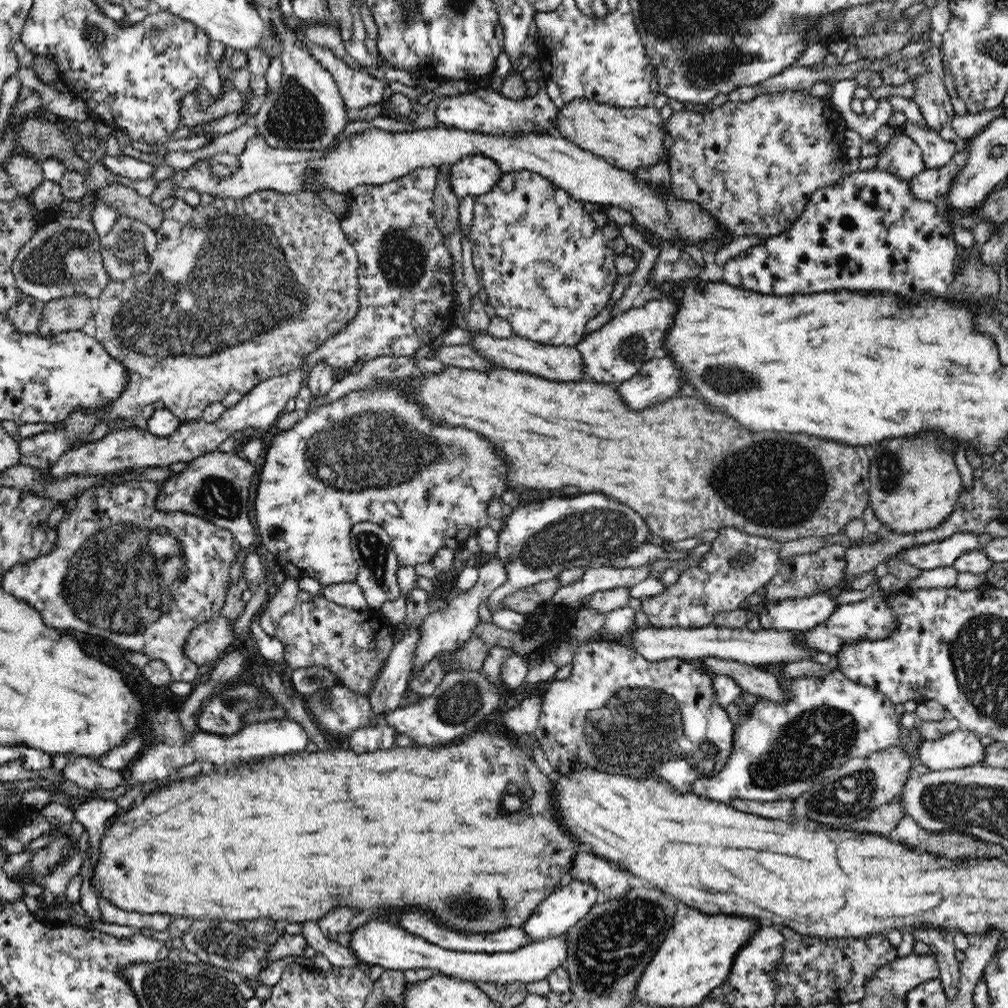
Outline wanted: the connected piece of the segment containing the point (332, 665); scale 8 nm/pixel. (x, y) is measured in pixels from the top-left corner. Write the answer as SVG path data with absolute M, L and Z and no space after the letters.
M314 597L296 606L278 620L274 636L284 645L285 662L292 669L323 666L344 687L368 698L377 684L380 668L393 649L394 625L389 624L380 609L352 610L324 597Z

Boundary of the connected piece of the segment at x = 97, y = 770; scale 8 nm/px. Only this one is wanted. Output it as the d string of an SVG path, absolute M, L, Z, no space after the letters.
M91 759L72 760L66 764L63 776L90 791L113 789L124 782L124 775L120 771L103 768Z

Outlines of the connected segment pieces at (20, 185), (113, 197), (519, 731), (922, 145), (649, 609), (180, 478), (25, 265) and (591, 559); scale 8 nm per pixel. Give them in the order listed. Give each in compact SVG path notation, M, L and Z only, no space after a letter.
M10 156L10 162L2 168L9 174L11 183L21 195L30 196L45 179L43 163L39 159L26 158L26 156Z
M114 182L96 191L100 202L114 208L120 216L140 220L154 231L160 228L164 213L148 197L144 197L129 187L128 182Z
M528 696L518 706L502 712L507 729L516 735L534 734L542 713L542 704L543 700L538 696Z
M908 119L903 123L903 131L917 142L927 169L942 168L957 152L954 141L944 140L933 130L924 129Z
M722 527L712 540L710 550L698 565L680 571L676 584L665 586L664 592L641 597L642 612L652 627L683 629L712 625L714 616L745 605L745 600L772 580L783 563L778 555L780 542L772 537L746 534L734 527Z
M239 448L231 452L218 449L206 453L189 461L182 471L164 481L164 488L157 496L156 507L169 512L188 512L200 516L202 520L229 530L235 536L235 541L246 548L259 539L257 528L252 526L248 516L248 495L255 470L255 463L246 461Z
M83 215L77 218L58 217L58 220L42 226L18 252L12 262L12 275L16 279L16 287L24 294L45 303L76 293L98 298L110 282L102 265L100 237L92 220Z
M584 493L578 494L575 496L568 496L568 498L546 498L541 501L535 501L530 504L520 505L512 512L504 515L504 525L502 530L497 532L497 558L501 558L505 562L506 570L507 570L507 581L499 586L486 600L484 605L487 606L487 610L489 613L493 613L494 611L502 610L499 608L499 602L509 594L513 592L518 592L518 590L522 590L522 588L528 588L528 586L534 586L539 582L544 580L550 580L551 578L557 577L560 572L563 570L578 568L578 567L594 567L594 566L609 566L609 562L613 558L617 558L617 556L628 554L632 552L635 548L638 548L642 544L642 542L646 542L648 538L652 538L653 541L656 541L655 538L650 536L649 525L645 523L645 520L642 516L640 516L637 512L634 512L633 508L626 506L626 504L622 504L617 500L612 500L608 496L604 496L604 494L594 494L594 493Z

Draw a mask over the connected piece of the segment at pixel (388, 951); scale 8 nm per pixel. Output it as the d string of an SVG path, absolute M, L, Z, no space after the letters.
M373 920L354 929L350 934L349 943L345 943L358 961L369 966L380 965L388 970L414 970L414 968L428 968L436 975L448 975L462 981L477 984L478 982L496 982L500 986L514 984L514 982L543 983L551 972L564 967L567 955L567 940L565 934L543 938L512 952L460 952L446 950L428 942L421 936L410 934L398 924Z

